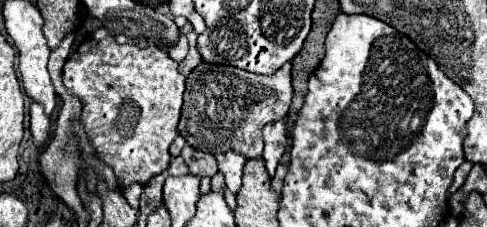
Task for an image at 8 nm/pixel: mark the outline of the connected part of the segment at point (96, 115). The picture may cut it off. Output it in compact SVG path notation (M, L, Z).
M99 28L87 42L83 42L83 46L79 46L77 54L67 58L63 66L63 84L85 102L81 124L97 156L113 168L119 188L133 182L145 186L153 176L161 174L169 166L169 146L179 134L177 122L181 114L185 78L177 72L177 62L173 62L167 52L157 46L139 48L131 44L117 44L105 28Z

